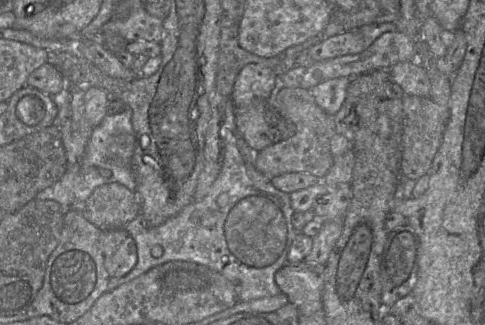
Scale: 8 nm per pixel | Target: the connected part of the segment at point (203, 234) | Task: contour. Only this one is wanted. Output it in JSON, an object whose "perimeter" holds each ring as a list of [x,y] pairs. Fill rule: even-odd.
{"perimeter":[[[238,138],[237,147],[241,153],[238,152],[235,142],[225,144],[221,171],[208,193],[201,200],[194,200],[180,213],[169,218],[160,226],[148,226],[139,213],[123,228],[135,241],[137,264],[125,276],[110,278],[108,290],[130,282],[156,266],[173,261],[187,261],[203,265],[223,275],[234,285],[239,301],[251,301],[281,294],[275,283],[275,274],[287,263],[289,248],[298,234],[292,224],[294,210],[290,204],[290,195],[276,189],[271,179],[256,169],[256,153],[243,138]]]}

